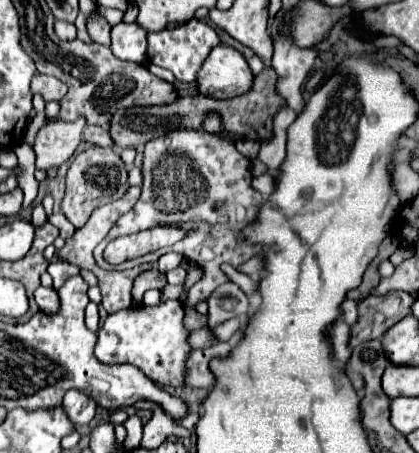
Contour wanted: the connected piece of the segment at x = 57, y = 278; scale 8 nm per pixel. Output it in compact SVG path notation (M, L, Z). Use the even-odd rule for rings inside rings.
M61 263L61 265L51 265L49 269L49 275L53 277L53 287L59 289L63 286L63 281L67 281L71 275L77 275L79 273L79 267L75 265L67 265L67 263Z

